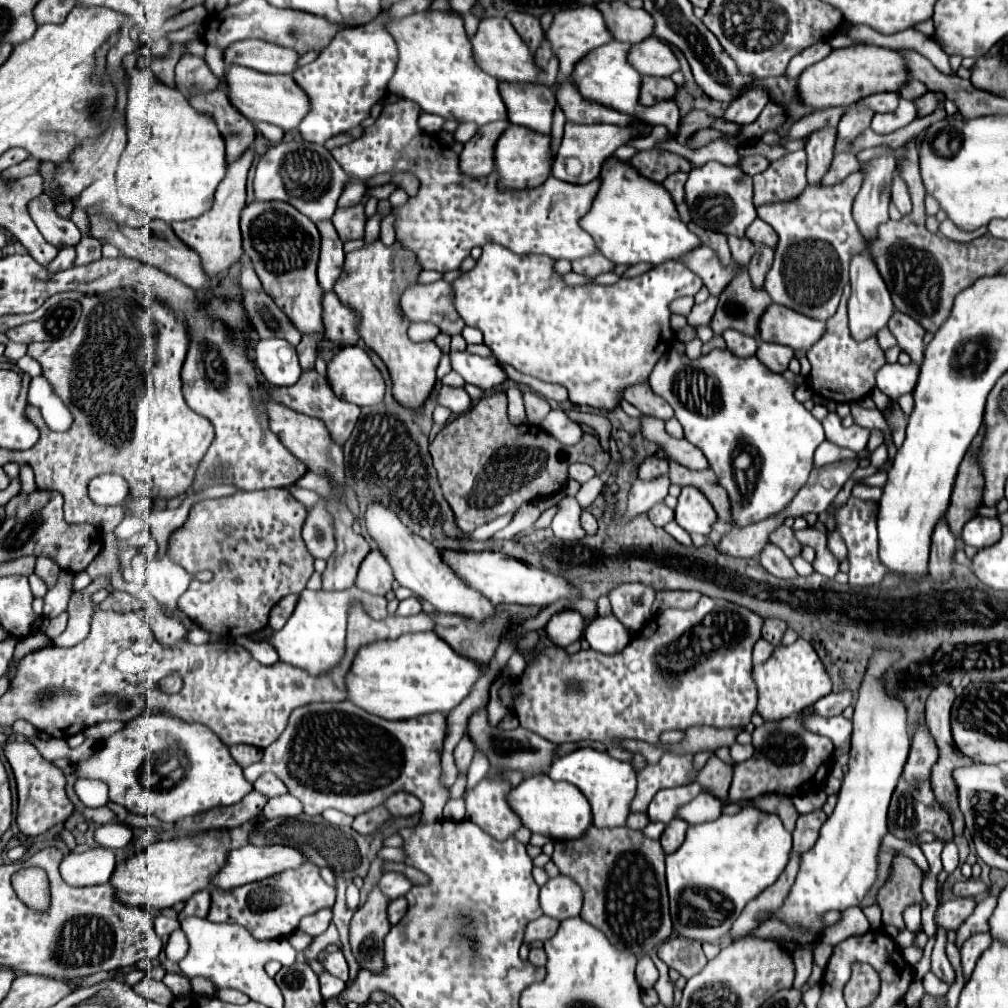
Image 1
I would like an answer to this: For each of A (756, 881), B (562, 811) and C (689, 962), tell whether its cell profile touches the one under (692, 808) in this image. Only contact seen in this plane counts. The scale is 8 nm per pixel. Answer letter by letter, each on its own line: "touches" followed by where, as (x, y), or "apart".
A: touches (705, 821)
B: apart
C: apart

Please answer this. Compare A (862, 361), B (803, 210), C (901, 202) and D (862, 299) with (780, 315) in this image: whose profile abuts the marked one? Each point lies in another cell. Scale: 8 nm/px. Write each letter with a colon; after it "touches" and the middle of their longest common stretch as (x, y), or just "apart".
A: touches (820, 339)
B: touches (799, 312)
C: apart
D: apart

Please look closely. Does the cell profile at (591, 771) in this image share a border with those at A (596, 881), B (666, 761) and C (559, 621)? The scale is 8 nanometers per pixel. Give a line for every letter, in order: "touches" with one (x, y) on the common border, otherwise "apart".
A: touches (608, 827)
B: touches (635, 791)
C: apart

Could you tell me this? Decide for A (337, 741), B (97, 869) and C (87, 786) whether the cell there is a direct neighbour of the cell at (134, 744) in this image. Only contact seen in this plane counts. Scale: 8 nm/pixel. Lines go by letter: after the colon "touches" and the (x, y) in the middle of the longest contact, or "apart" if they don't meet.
A: touches (245, 778)
B: apart
C: touches (102, 780)

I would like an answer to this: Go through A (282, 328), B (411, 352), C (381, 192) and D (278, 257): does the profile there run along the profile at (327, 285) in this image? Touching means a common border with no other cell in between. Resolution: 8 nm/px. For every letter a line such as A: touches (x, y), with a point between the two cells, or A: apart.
A: apart
B: touches (341, 274)
C: apart
D: touches (319, 258)

